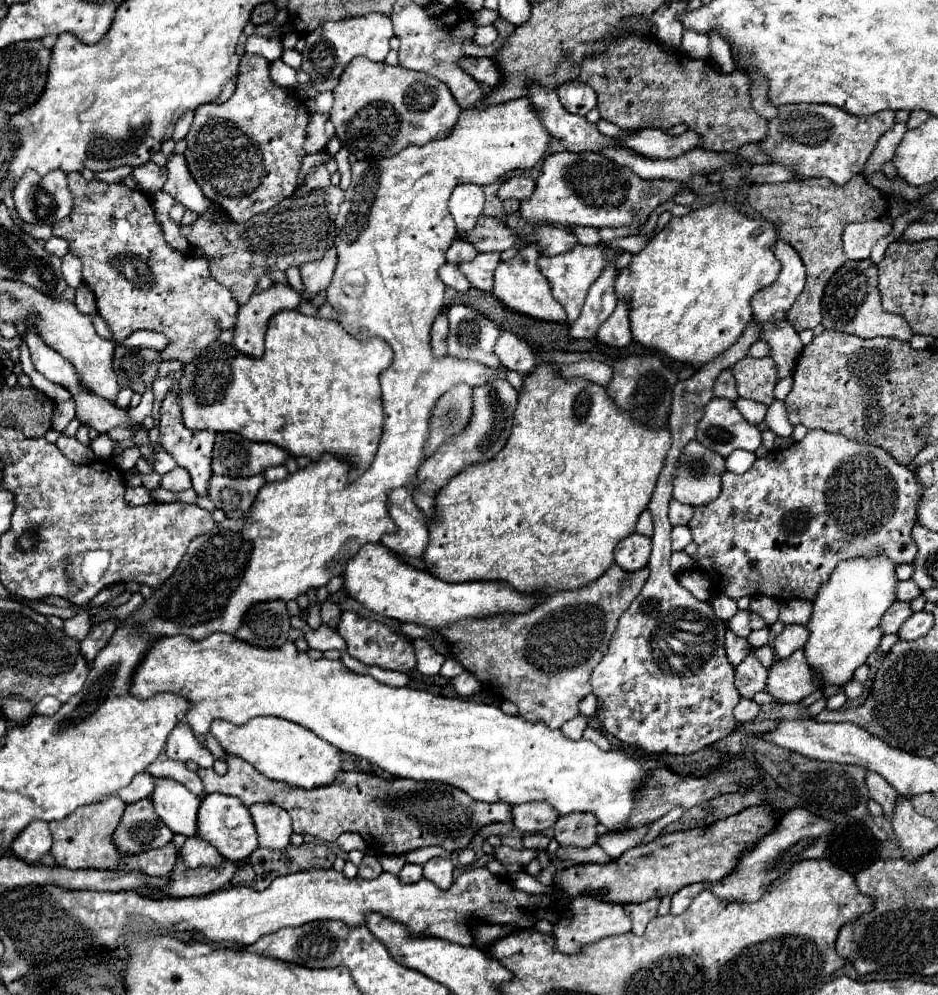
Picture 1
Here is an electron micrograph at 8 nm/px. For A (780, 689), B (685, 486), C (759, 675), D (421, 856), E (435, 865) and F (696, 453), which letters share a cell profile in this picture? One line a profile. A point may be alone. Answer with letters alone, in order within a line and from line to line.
A
B F
C
D
E

